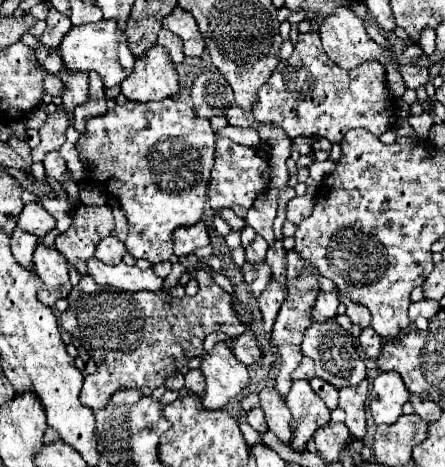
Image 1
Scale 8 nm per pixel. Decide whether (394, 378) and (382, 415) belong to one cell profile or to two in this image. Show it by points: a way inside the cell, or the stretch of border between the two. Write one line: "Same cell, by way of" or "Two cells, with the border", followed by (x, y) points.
Same cell, by way of (387, 397)

